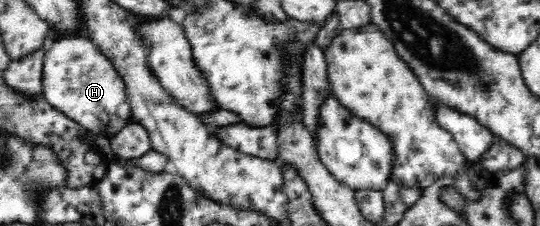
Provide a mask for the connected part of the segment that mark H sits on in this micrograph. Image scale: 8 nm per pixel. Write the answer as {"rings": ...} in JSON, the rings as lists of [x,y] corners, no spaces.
{"rings":[[[81,32],[77,36],[63,36],[53,39],[43,54],[41,82],[42,96],[51,107],[95,134],[111,138],[119,130],[122,130],[133,117],[129,101],[127,101],[125,83],[119,77],[119,72],[115,71],[111,60],[99,51],[95,42]]]}

